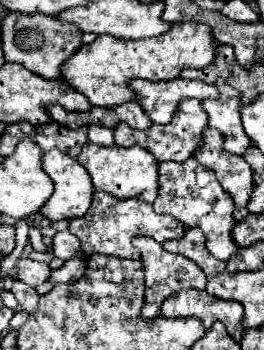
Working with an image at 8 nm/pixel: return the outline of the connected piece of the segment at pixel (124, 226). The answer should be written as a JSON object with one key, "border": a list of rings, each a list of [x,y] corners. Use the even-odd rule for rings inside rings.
{"border":[[[103,191],[93,193],[91,209],[83,217],[69,221],[69,231],[79,237],[81,247],[87,255],[105,253],[105,255],[117,255],[127,259],[139,259],[139,253],[131,243],[133,237],[137,235],[153,237],[157,243],[181,239],[185,235],[183,223],[179,223],[175,217],[157,215],[153,207],[147,203],[141,203],[141,199],[115,199],[113,195],[107,195]]]}

